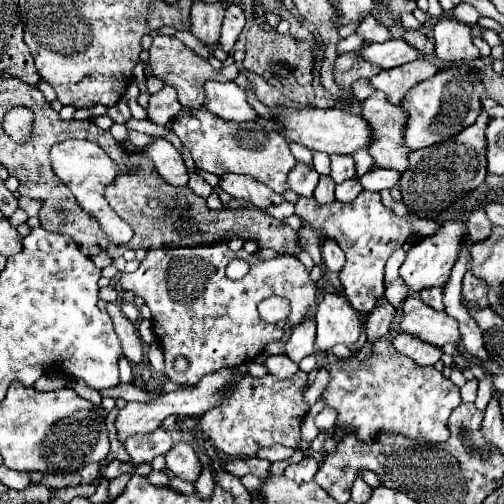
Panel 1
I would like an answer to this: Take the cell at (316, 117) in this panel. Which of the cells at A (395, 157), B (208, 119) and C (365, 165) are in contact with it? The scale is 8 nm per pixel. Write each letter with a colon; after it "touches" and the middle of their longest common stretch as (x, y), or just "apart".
A: touches (369, 125)
B: touches (285, 135)
C: touches (358, 150)

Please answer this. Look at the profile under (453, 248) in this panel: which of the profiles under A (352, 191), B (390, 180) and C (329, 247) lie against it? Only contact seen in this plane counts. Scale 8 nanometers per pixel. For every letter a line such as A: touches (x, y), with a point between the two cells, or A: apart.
A: apart
B: apart
C: apart

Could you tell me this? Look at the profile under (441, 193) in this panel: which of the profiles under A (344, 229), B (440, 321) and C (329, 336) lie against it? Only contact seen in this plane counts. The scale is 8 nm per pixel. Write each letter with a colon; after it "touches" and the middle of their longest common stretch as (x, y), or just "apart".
A: touches (421, 217)
B: apart
C: apart

